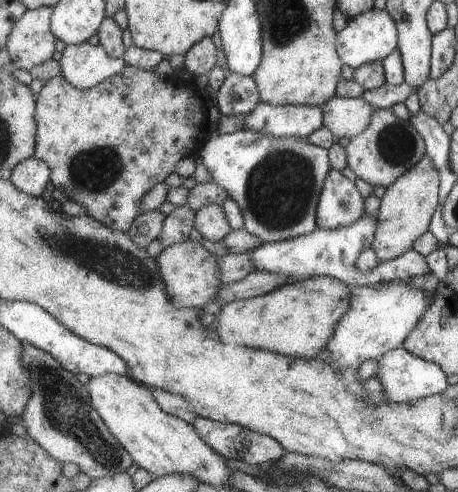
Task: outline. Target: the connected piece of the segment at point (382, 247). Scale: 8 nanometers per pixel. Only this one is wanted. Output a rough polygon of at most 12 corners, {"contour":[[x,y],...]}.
{"contour":[[427,154],[380,198],[371,246],[381,261],[411,250],[437,210]]}

